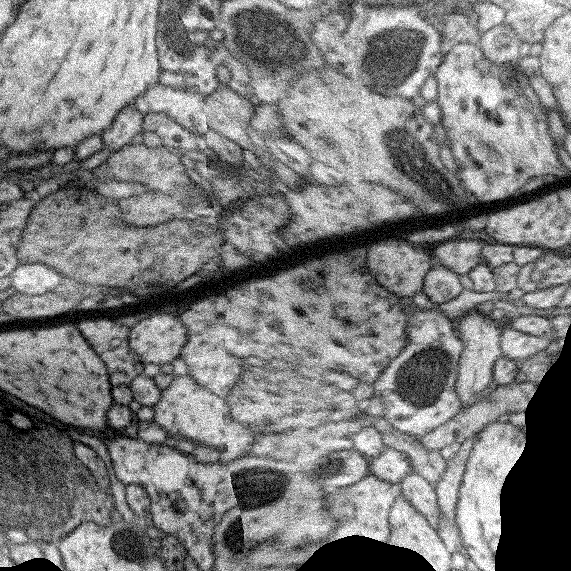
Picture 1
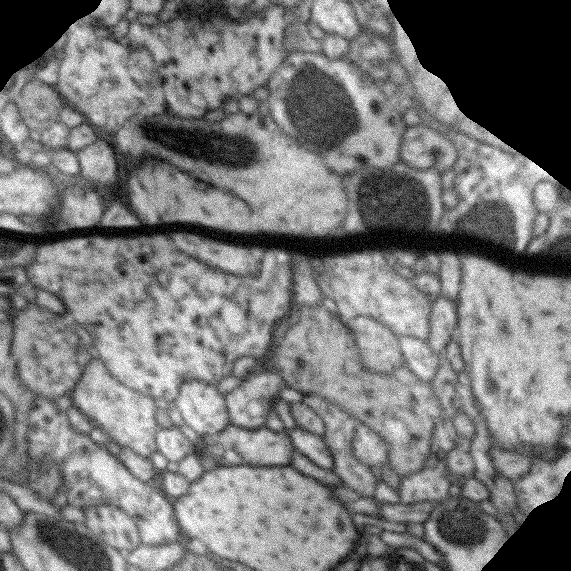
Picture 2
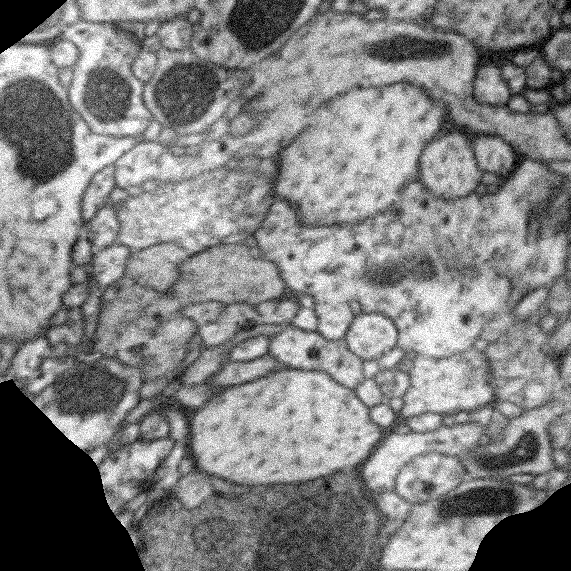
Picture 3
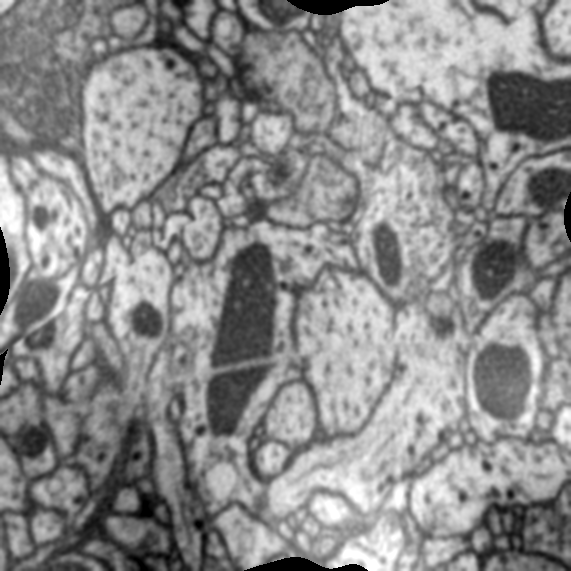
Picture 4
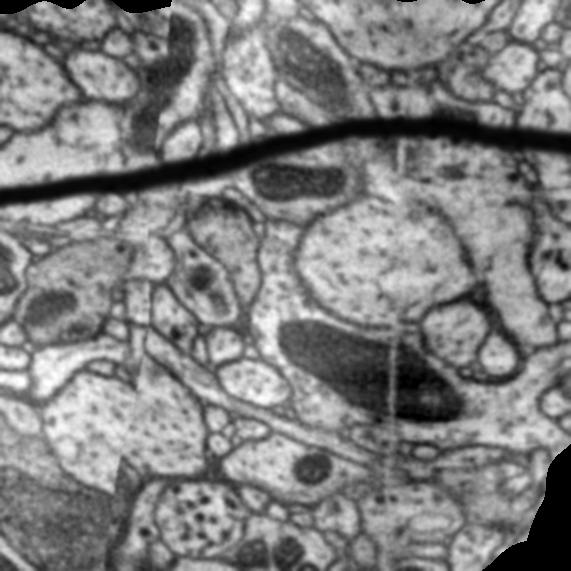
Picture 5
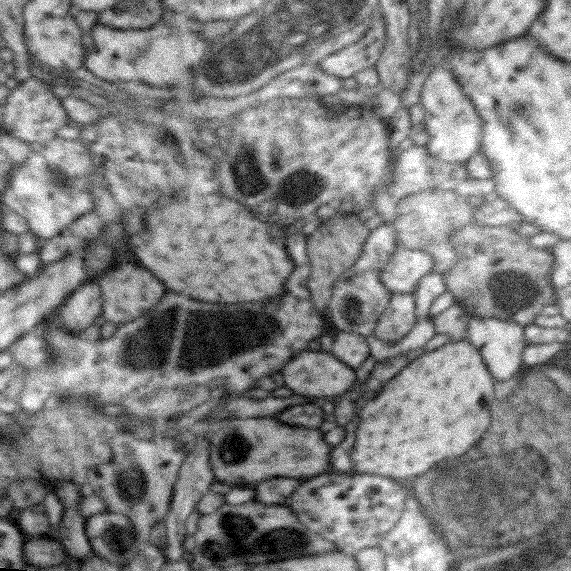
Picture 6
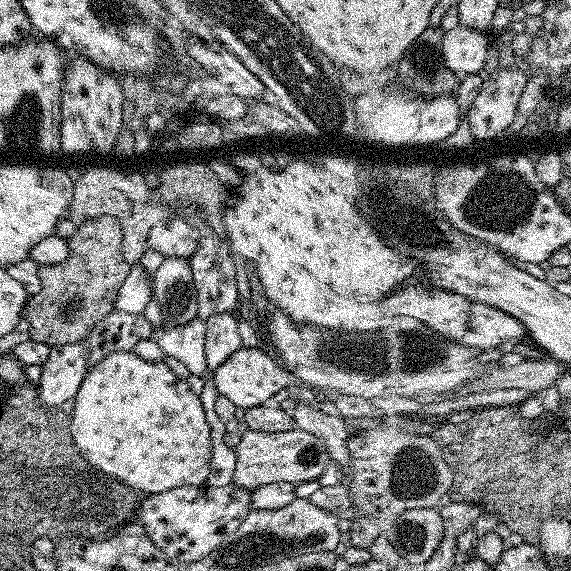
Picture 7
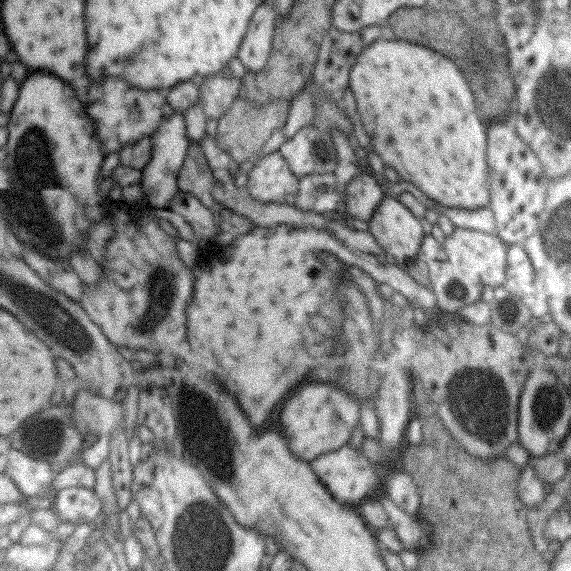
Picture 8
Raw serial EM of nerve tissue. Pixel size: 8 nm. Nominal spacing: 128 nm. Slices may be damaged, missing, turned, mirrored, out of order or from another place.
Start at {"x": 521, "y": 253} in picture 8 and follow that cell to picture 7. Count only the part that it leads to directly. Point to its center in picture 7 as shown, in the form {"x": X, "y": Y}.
{"x": 278, "y": 495}

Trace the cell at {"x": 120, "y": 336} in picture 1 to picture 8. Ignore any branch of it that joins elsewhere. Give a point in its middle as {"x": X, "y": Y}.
{"x": 309, "y": 151}

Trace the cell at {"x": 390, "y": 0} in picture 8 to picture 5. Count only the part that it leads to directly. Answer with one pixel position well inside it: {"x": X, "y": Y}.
{"x": 52, "y": 368}

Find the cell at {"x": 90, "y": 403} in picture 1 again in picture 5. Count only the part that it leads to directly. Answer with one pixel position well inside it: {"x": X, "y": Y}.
{"x": 104, "y": 433}

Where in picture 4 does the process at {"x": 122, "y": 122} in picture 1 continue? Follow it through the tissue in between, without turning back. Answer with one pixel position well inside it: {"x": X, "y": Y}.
{"x": 407, "y": 125}

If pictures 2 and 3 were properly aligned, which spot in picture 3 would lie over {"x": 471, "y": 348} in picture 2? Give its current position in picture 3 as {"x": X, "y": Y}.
{"x": 63, "y": 236}

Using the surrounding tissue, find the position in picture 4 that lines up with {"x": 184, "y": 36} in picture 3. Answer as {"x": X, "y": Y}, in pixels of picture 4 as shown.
{"x": 543, "y": 295}

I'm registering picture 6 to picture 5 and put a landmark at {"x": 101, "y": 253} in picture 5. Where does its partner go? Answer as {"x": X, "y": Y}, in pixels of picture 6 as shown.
{"x": 480, "y": 234}

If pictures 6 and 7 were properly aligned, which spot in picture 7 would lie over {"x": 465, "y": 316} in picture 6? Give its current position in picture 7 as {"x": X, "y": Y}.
{"x": 111, "y": 321}

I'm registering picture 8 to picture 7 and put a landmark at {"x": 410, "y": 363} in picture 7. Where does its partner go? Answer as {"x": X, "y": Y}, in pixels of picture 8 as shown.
{"x": 358, "y": 373}

